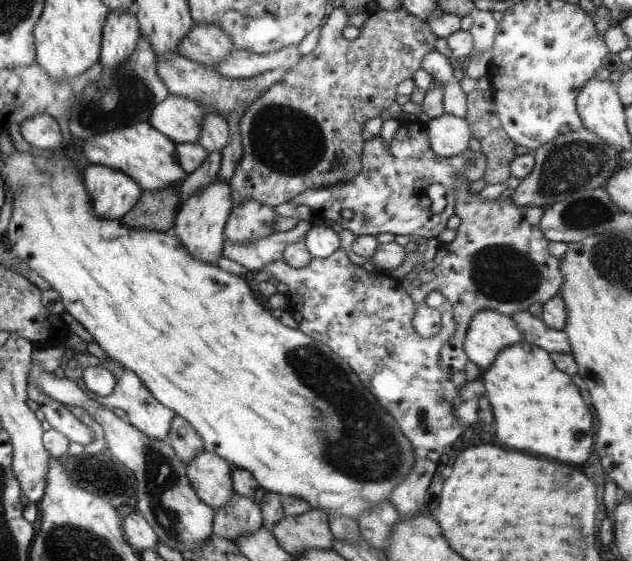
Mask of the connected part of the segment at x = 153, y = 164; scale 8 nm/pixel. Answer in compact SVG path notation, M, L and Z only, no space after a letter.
M149 122L119 127L113 132L92 136L83 142L83 154L90 164L109 167L135 180L141 191L161 191L165 187L181 187L187 177L177 161L175 143L162 135Z

